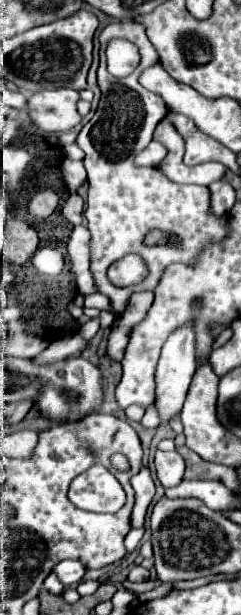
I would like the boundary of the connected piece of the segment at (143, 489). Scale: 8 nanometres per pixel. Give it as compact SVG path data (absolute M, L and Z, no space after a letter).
M143 468L137 476L133 476L131 486L135 490L135 506L133 506L133 512L131 512L131 528L141 528L147 506L151 504L151 500L155 496L155 484L151 480L149 470Z

